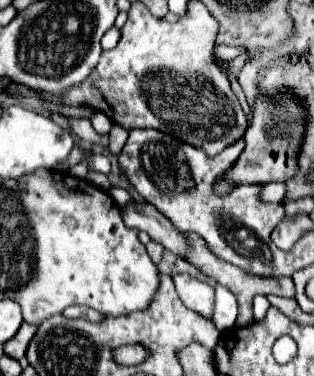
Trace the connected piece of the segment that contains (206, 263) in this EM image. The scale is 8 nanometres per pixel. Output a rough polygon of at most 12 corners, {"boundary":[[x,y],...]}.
{"boundary":[[187,234],[187,262],[229,288],[239,302],[237,326],[253,324],[253,298],[295,298],[291,278],[251,276],[213,256]]}

